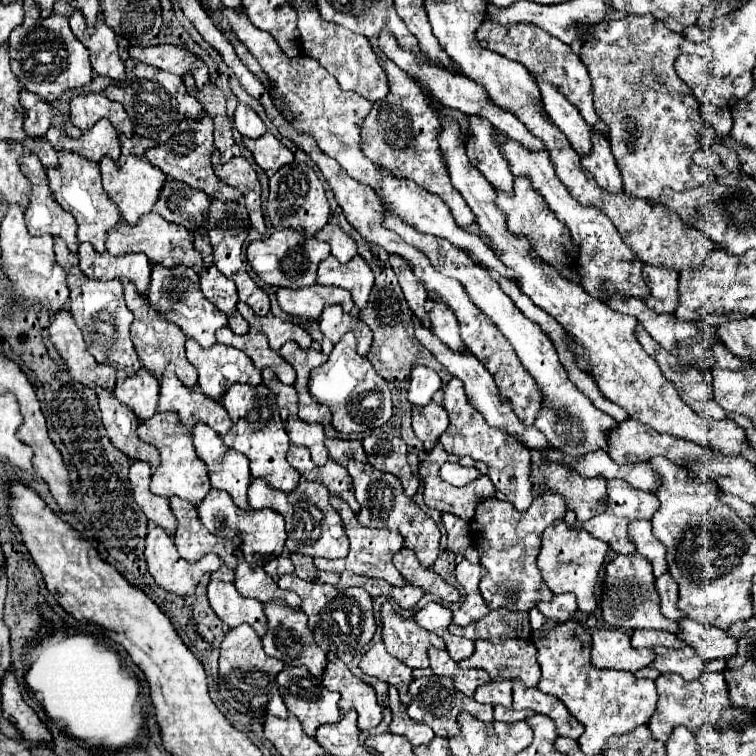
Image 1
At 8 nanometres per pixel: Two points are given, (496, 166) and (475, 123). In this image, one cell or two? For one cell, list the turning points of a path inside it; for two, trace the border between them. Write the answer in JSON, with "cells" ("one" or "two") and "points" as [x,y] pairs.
{"cells":"one","points":[[485,146]]}

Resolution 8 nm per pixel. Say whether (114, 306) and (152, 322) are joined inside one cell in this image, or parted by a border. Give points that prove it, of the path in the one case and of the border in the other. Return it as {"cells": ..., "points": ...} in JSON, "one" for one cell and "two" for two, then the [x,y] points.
{"cells":"two","points":[[122,281],[127,308],[131,310],[134,316],[130,327],[130,335],[142,367]]}

